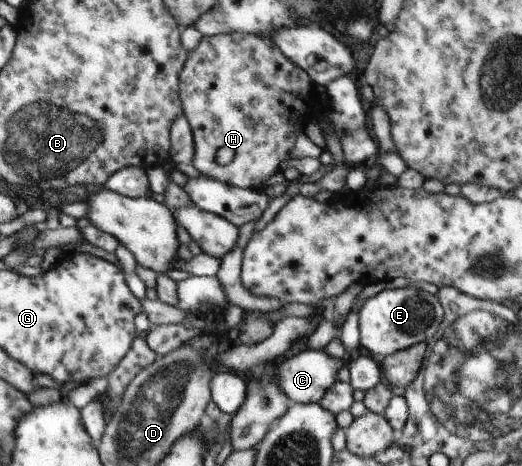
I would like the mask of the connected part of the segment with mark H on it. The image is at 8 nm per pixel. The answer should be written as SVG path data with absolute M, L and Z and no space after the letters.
M232 32L231 34L204 35L199 42L199 46L189 51L185 64L179 73L179 96L182 102L182 110L185 118L191 125L193 140L195 144L195 154L193 154L193 166L199 170L200 174L213 180L218 180L231 186L264 191L265 182L275 174L280 172L281 162L289 159L289 152L297 140L295 124L303 124L307 120L314 120L319 112L326 112L327 106L321 104L319 92L315 88L315 82L300 66L289 60L281 49L270 38L255 36L255 34L245 34L244 32Z

